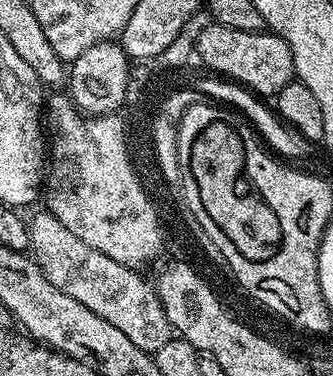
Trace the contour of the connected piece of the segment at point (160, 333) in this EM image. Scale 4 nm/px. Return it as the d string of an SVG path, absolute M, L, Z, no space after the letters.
M49 210L41 211L28 220L29 251L44 278L48 278L56 290L64 290L64 294L88 306L92 314L100 314L104 322L112 322L112 326L121 330L135 346L140 346L140 350L151 354L160 350L172 337L172 329L155 287L146 282L141 271L108 258L108 254L100 254L100 250L92 250L88 242L80 242L80 238L76 238L76 234L72 234L72 230L61 224Z

